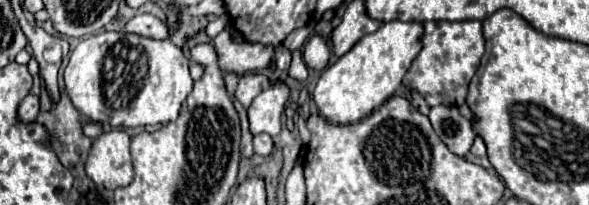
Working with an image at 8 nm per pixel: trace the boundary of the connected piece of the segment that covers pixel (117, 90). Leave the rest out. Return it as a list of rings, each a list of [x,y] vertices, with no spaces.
[[[98,33],[84,39],[64,71],[66,93],[74,107],[112,127],[146,127],[176,121],[180,105],[192,91],[188,59],[170,39],[148,39],[132,33]]]

